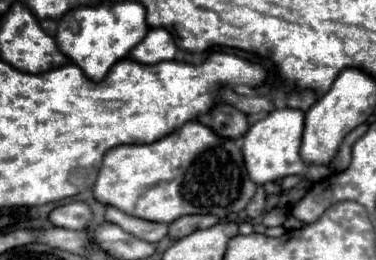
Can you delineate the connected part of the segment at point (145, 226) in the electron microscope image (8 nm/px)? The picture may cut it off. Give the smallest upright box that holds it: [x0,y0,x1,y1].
[105,206,167,242]

